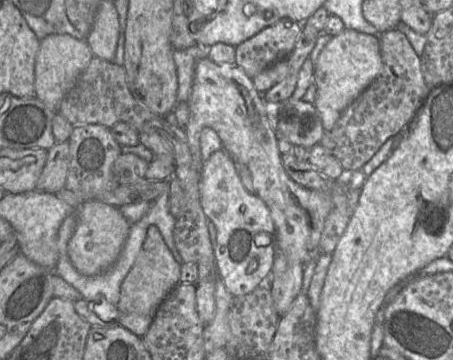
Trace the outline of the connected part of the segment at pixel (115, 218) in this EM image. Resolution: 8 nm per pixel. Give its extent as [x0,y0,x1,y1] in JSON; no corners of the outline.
[67,200,131,275]

